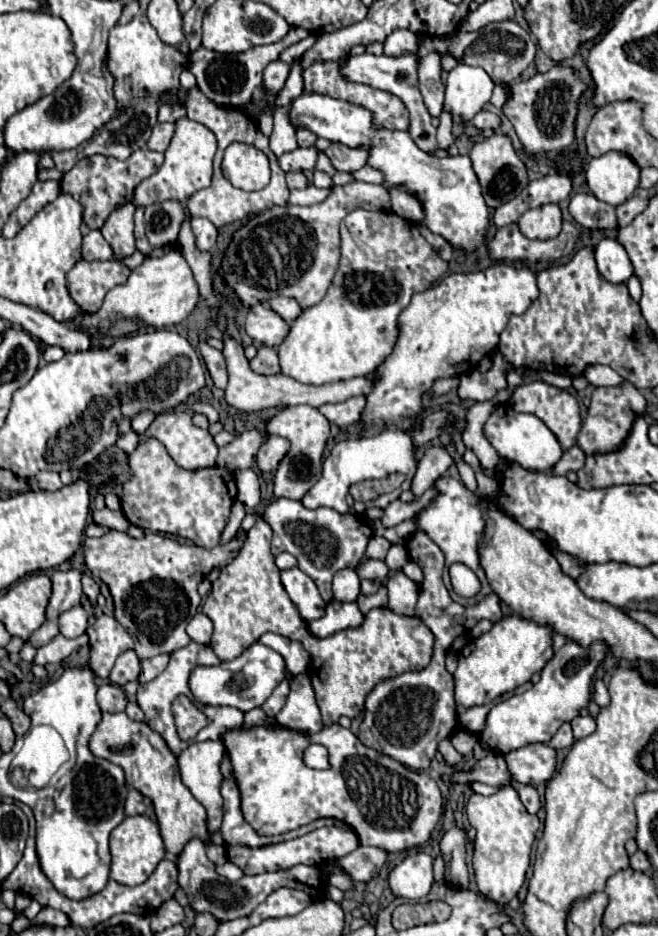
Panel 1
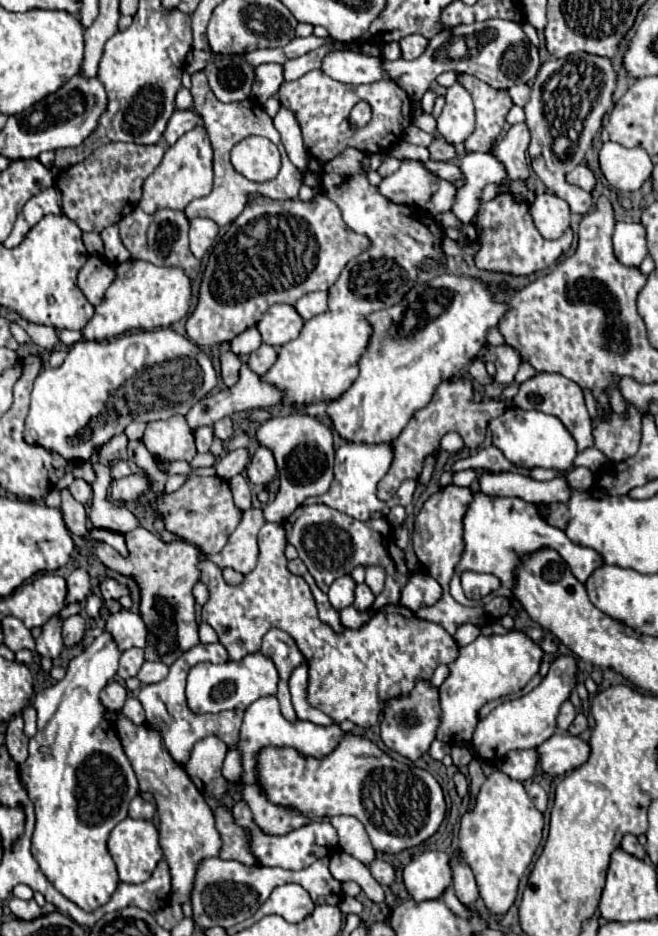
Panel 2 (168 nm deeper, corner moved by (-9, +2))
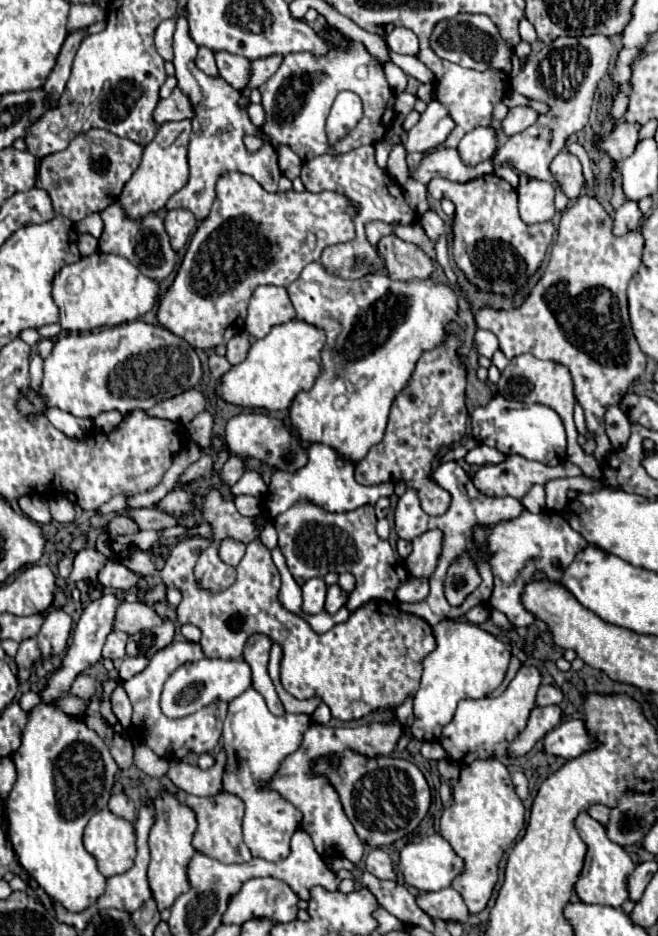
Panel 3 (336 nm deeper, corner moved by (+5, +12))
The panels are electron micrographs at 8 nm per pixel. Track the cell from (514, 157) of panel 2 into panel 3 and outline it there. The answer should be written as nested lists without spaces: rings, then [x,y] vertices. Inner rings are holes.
[[[526,106],[510,108],[508,116],[502,120],[502,132],[504,132],[506,136],[518,134],[518,132],[522,132],[524,128],[532,126],[532,124],[536,122],[536,116],[538,116],[538,112],[534,112],[532,108],[526,108]]]

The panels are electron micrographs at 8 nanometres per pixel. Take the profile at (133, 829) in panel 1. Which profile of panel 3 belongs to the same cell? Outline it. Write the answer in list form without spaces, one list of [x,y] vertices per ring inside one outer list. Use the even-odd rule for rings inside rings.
[[[104,808],[90,818],[84,830],[84,846],[96,858],[98,870],[106,878],[124,874],[136,858],[134,824]]]

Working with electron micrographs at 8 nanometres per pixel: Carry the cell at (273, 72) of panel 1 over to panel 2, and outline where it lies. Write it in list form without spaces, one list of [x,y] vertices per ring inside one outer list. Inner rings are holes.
[[[262,64],[254,70],[254,86],[252,86],[252,96],[264,104],[270,96],[274,96],[284,82],[282,78],[282,66],[280,64]]]

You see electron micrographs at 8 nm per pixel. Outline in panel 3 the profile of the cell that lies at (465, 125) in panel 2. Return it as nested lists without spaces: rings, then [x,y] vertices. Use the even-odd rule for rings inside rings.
[[[434,98],[420,114],[420,122],[408,132],[404,146],[408,152],[428,152],[438,144],[444,144],[454,126],[456,124],[450,118],[446,106]]]

